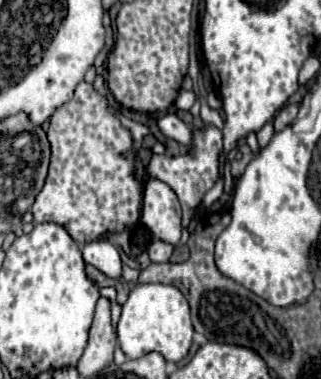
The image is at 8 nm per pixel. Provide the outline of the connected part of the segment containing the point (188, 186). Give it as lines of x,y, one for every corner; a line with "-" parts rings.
205,127
203,131
193,131
193,151
187,155
167,157
167,155
153,155
147,173
151,179
159,179
167,183
175,195
179,197
182,210
182,226
187,228
192,218
196,215
201,199
205,193
215,185
219,179
219,153
223,149
223,135
215,127

